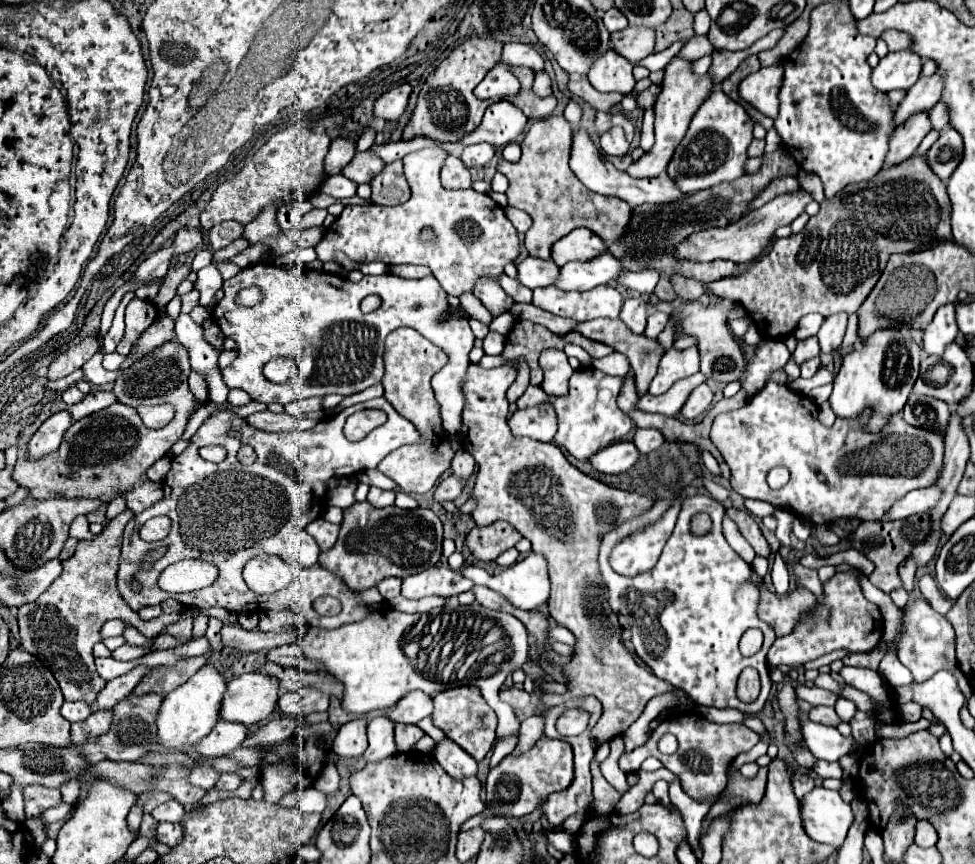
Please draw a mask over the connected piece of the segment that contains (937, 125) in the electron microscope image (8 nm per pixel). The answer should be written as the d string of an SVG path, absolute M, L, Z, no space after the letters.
M936 103L930 111L930 121L932 121L932 129L942 131L944 127L948 127L948 107L944 107L944 103Z

